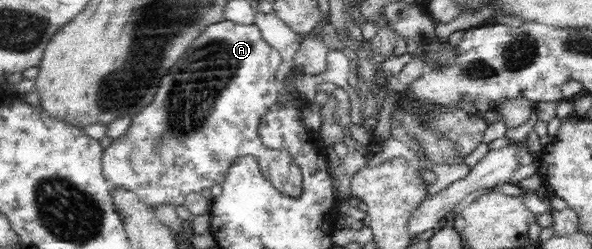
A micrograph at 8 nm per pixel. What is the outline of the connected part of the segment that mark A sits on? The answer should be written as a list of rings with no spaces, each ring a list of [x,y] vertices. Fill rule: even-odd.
[[[224,19],[213,25],[208,25],[201,35],[192,41],[189,49],[183,53],[183,57],[171,67],[171,71],[161,79],[159,91],[157,91],[157,95],[154,95],[153,101],[150,101],[149,105],[146,105],[139,113],[132,115],[131,124],[126,133],[111,141],[109,147],[102,153],[102,175],[113,189],[135,193],[139,201],[155,210],[161,205],[169,205],[173,208],[181,206],[189,193],[200,193],[205,189],[211,189],[215,185],[217,177],[221,176],[223,172],[227,172],[238,158],[254,156],[263,159],[265,157],[263,153],[267,153],[269,148],[261,141],[260,122],[269,113],[269,109],[275,107],[281,99],[282,87],[275,79],[275,73],[281,63],[279,51],[262,40],[261,32],[255,24],[237,25]]]

